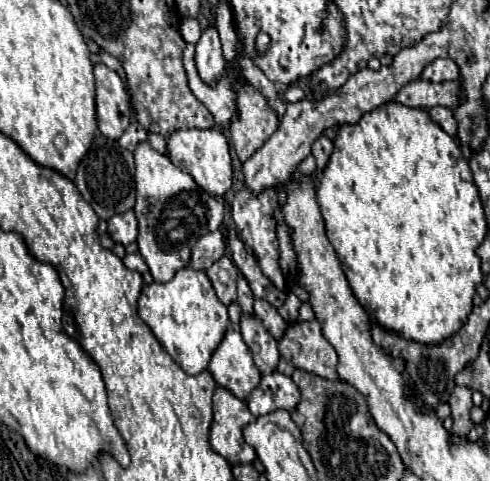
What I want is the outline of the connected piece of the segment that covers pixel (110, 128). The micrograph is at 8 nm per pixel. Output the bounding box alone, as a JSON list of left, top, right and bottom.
[93,64,131,140]

